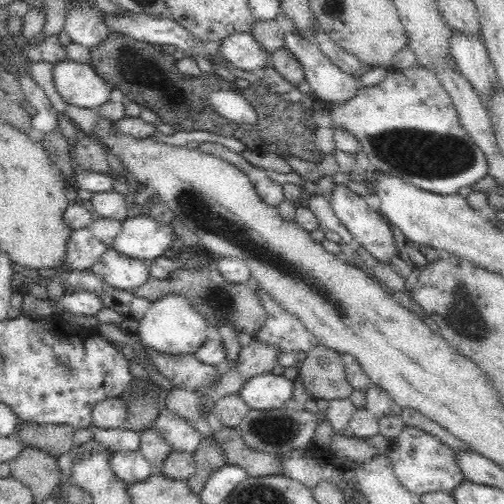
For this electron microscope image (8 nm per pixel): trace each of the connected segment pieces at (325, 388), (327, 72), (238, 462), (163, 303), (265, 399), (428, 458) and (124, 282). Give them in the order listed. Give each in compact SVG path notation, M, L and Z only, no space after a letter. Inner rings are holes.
M320 343L307 352L299 368L299 378L306 394L316 400L348 399L353 390L346 379L340 355Z
M289 29L284 36L284 48L290 49L300 61L305 80L311 87L310 97L336 106L352 99L361 88L359 80L340 70L314 40L296 35Z
M224 427L218 433L210 434L225 453L227 464L244 468L247 477L282 475L283 462L278 454L267 454L249 448L236 428Z
M166 295L151 303L139 320L136 333L141 342L156 352L178 356L194 354L208 339L208 326L204 317L182 295Z
M271 372L249 378L238 393L246 405L256 410L284 409L291 404L294 383Z
M405 425L402 432L391 440L387 456L392 461L394 475L402 487L416 495L421 496L426 492L452 492L468 481L457 464L454 448L442 443L438 436L426 434L416 426Z
M108 247L90 269L110 286L125 291L142 286L150 277L147 262L122 254L112 247Z

